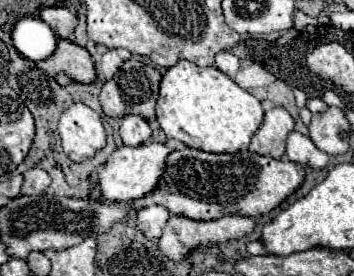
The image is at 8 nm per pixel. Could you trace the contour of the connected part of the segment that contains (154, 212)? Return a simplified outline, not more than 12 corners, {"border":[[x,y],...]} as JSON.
{"border":[[166,207],[138,209],[138,229],[156,241],[170,213]]}

